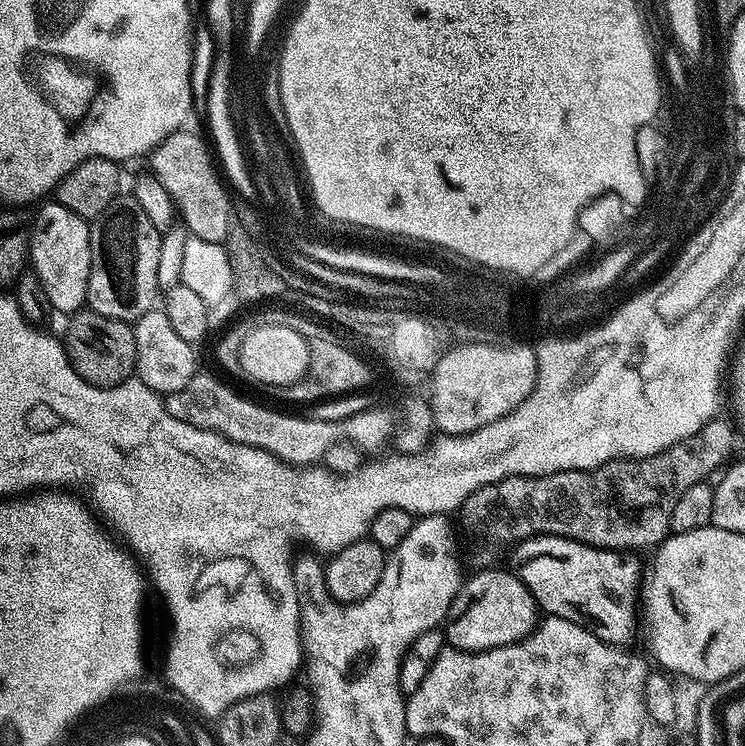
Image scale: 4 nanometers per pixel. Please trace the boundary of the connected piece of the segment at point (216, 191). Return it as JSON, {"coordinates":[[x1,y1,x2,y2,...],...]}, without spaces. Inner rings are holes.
{"coordinates":[[181,130,170,134,157,148,152,149,150,172,162,182,162,186,166,186,182,219,183,227,187,228,191,235,206,242,223,245,227,231,230,230,229,219,233,201,228,200,229,189,218,171,209,145,204,145,194,133,188,131]]}

